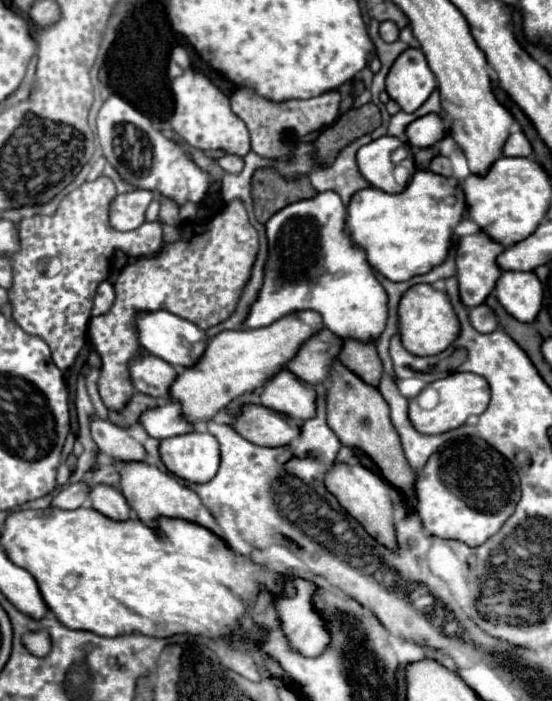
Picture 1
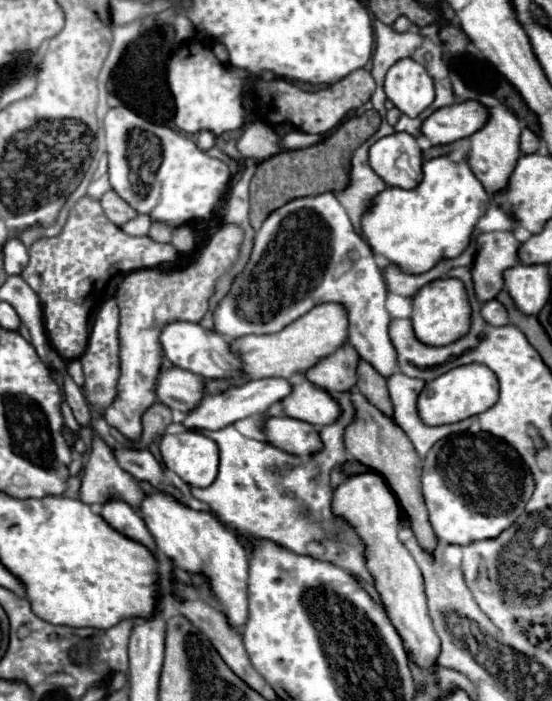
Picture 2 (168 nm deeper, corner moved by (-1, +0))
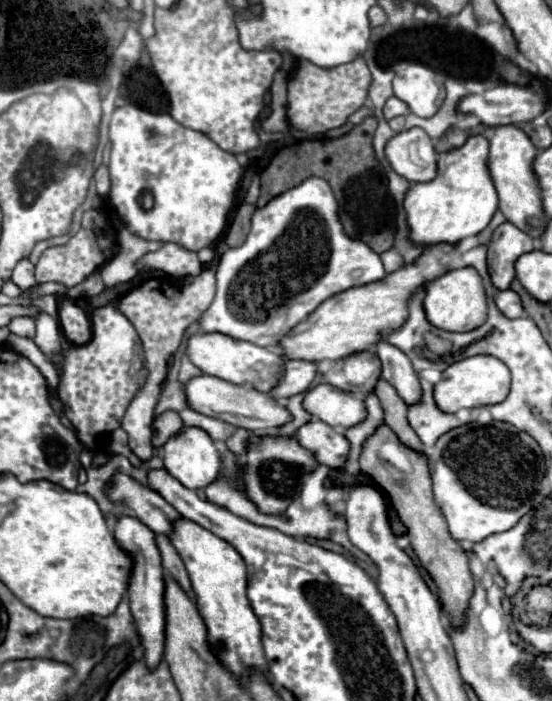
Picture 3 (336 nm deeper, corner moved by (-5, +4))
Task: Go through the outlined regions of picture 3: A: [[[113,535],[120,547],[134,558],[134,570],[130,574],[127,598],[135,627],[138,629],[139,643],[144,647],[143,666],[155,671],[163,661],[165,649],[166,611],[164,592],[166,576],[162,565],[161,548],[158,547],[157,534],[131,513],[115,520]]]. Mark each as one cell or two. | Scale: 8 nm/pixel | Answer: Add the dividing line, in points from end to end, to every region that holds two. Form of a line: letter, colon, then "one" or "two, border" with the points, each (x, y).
A: one

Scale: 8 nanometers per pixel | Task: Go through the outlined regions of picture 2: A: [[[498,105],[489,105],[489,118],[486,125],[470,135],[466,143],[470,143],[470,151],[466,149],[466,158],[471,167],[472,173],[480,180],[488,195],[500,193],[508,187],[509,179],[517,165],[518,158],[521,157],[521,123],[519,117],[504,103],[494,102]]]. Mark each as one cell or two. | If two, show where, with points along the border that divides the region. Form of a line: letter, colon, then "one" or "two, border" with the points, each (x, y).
A: one

